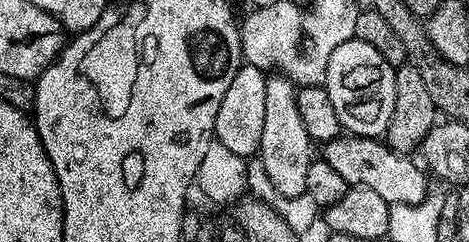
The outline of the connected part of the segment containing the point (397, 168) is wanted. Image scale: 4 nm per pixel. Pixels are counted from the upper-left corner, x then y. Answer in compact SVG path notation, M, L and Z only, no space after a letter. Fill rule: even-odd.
M342 135L324 142L323 149L324 161L329 163L337 174L343 175L349 186L371 187L371 191L383 195L383 199L387 199L390 206L417 205L427 196L425 177L421 173L422 166L417 166L415 162L409 161L413 159L389 148L384 140Z

